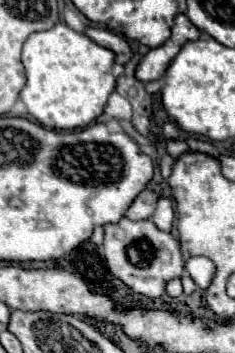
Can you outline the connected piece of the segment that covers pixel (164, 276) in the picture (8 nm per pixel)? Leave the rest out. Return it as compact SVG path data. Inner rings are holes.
M121 218L117 224L105 224L105 260L115 278L133 292L147 298L159 298L165 292L165 282L181 278L185 260L179 240L171 232L161 232L151 220Z

